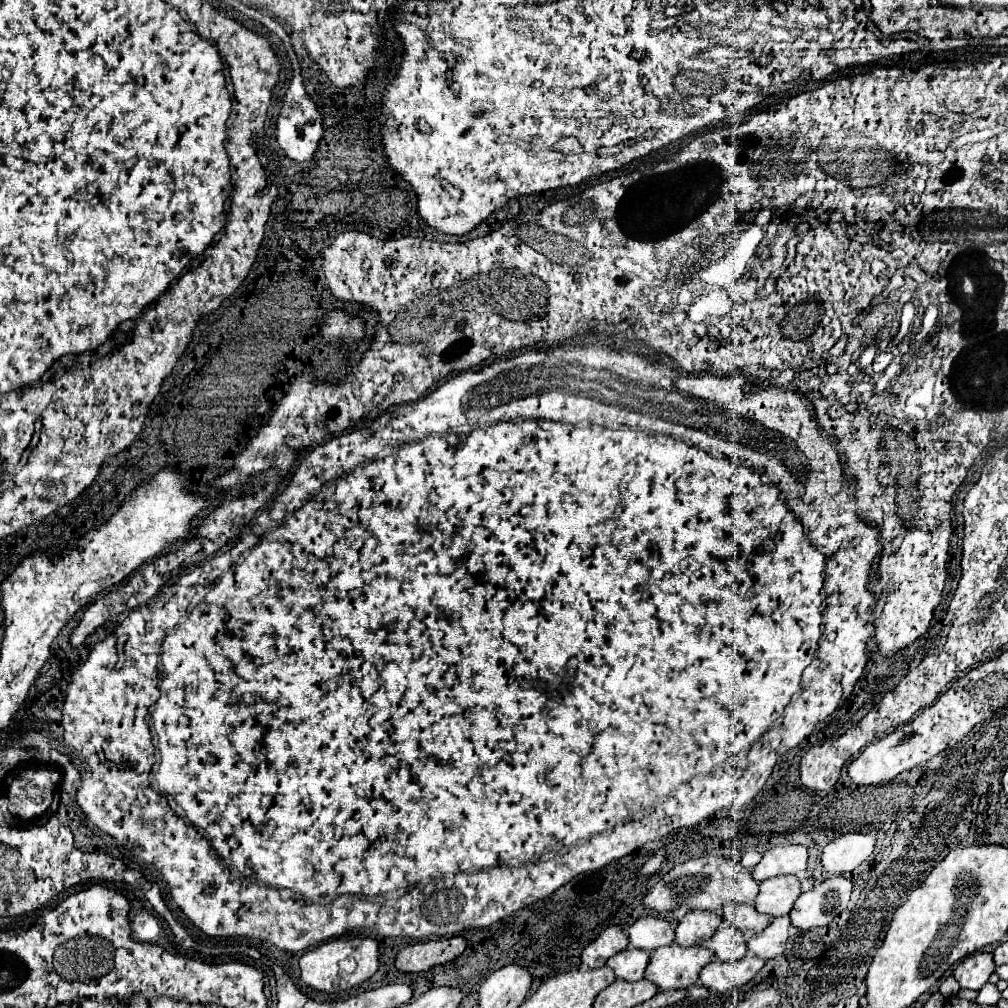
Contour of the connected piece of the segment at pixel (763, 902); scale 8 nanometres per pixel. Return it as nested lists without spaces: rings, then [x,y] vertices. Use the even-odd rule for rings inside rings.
[[[776,876],[760,884],[760,894],[756,896],[756,910],[772,918],[790,914],[794,902],[800,896],[800,880],[796,876]]]

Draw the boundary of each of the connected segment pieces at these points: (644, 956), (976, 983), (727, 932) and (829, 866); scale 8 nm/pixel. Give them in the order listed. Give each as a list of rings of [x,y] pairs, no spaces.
[[[626,948],[624,952],[612,956],[606,964],[614,970],[616,978],[626,982],[638,982],[644,978],[644,970],[650,962],[650,954],[644,950]]]
[[[974,952],[956,964],[954,978],[960,982],[960,988],[980,990],[988,982],[994,968],[996,964],[990,952]]]
[[[726,922],[716,930],[716,934],[704,946],[714,950],[716,958],[720,958],[724,962],[740,960],[746,954],[744,934],[738,932],[738,928],[732,928],[732,924],[726,924]]]
[[[844,834],[822,850],[822,866],[830,874],[852,872],[874,850],[874,838],[866,834]]]

